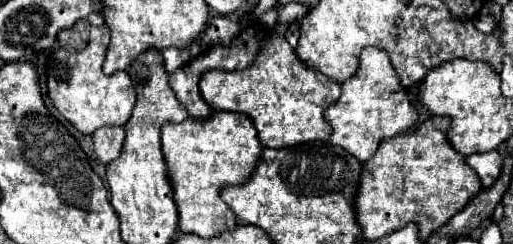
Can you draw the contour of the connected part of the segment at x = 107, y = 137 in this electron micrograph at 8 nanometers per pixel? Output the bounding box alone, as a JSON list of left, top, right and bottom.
[93,127,125,163]

